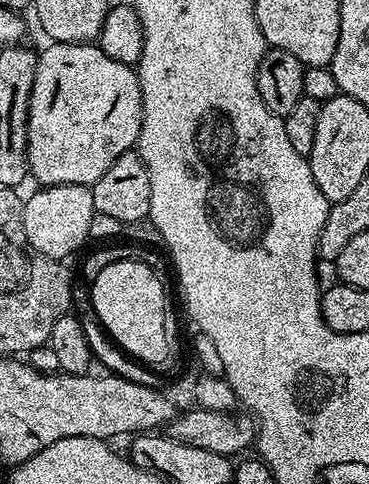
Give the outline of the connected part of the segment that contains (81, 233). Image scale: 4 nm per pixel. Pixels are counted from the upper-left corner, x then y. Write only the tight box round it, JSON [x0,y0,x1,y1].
[23,185,96,260]

